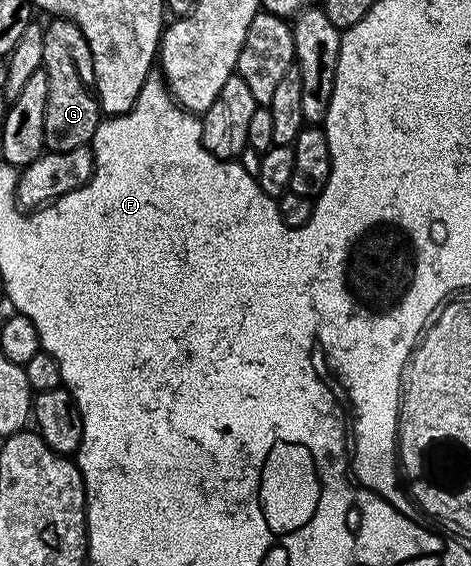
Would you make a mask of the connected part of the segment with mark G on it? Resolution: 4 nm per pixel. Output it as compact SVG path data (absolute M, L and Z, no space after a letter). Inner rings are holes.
M52 18L44 26L45 57L41 70L49 77L49 97L45 105L45 141L48 151L65 153L68 149L86 147L94 140L101 122L99 94L95 91L93 53L85 33L73 21Z

